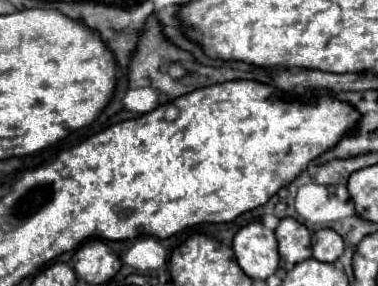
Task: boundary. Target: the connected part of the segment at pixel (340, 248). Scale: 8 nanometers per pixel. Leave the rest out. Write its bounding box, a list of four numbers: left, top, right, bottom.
[312,228,344,262]

